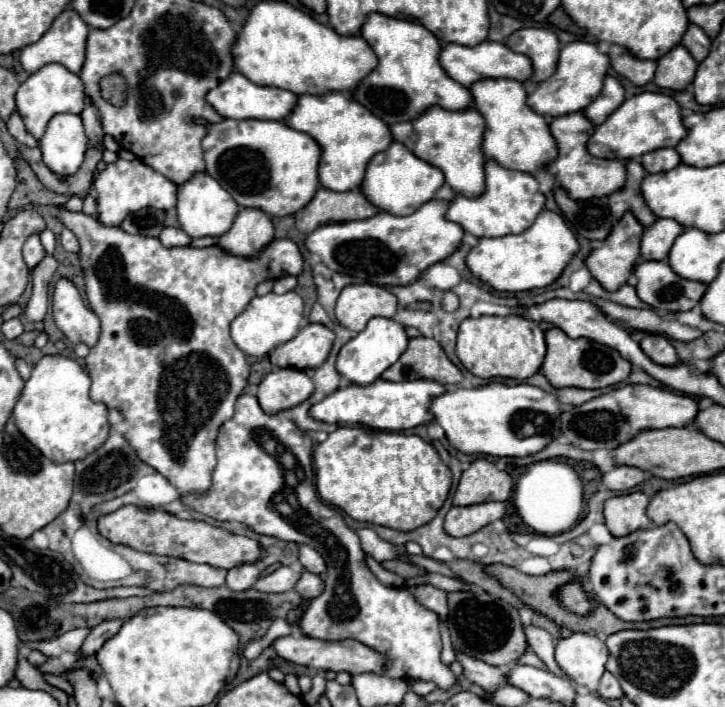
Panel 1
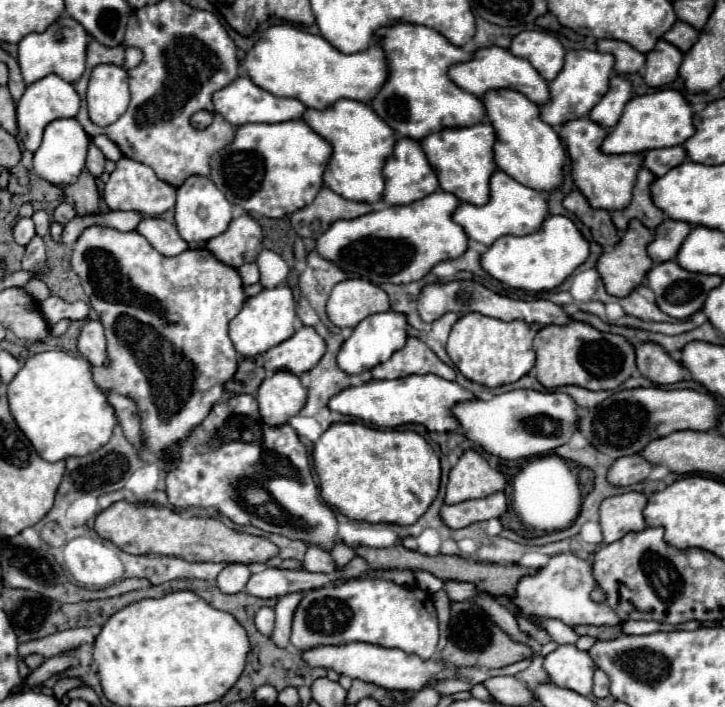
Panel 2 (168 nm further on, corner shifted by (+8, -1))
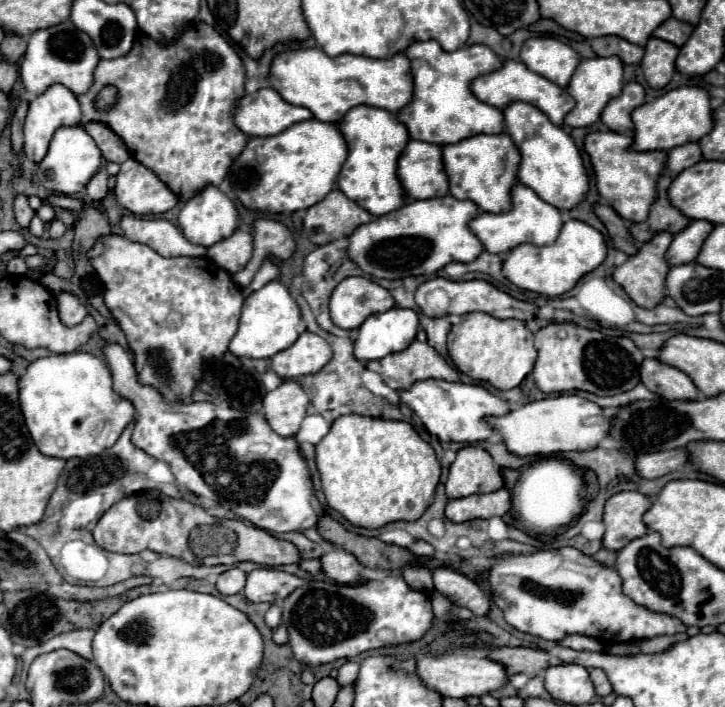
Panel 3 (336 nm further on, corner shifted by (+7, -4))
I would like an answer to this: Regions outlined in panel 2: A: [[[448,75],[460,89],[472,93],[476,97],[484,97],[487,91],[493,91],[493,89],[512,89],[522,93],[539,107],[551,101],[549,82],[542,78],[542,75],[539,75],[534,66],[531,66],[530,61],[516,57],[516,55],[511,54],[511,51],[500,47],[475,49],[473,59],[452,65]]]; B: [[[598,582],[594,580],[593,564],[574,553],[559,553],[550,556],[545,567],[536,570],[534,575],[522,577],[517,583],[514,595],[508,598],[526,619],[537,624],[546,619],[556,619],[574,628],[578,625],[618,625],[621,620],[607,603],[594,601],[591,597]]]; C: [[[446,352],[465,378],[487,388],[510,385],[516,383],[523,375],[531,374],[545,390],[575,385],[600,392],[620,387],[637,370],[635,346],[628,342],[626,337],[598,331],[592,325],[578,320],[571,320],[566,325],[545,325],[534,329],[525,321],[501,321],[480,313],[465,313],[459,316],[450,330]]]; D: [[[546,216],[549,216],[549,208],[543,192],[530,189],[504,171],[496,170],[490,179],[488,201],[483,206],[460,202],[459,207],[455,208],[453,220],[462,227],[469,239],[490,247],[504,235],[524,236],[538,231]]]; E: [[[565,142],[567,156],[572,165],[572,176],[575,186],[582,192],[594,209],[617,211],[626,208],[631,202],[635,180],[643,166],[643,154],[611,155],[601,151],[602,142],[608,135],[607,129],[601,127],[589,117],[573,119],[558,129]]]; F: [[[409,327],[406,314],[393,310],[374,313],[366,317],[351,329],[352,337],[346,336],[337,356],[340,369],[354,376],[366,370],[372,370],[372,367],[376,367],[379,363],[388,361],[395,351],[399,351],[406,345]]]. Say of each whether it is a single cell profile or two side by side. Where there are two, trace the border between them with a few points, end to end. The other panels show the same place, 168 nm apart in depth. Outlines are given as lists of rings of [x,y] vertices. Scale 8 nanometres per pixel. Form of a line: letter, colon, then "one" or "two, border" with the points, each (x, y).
A: one
B: one
C: two, border (536, 329), (532, 340), (535, 354), (534, 367), (529, 373)
D: one
E: one
F: one

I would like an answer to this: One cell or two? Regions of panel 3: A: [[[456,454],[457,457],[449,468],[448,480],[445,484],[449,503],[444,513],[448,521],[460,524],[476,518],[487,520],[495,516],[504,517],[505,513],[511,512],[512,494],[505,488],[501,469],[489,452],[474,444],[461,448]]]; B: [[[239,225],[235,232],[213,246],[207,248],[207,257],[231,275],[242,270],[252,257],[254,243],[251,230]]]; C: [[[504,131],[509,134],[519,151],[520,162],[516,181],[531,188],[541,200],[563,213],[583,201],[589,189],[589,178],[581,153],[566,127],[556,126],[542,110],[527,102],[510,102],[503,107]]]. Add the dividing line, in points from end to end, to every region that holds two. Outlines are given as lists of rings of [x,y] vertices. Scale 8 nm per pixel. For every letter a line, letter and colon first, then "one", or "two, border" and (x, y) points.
A: two, border (504, 487), (488, 493), (475, 493), (449, 501)
B: one
C: one

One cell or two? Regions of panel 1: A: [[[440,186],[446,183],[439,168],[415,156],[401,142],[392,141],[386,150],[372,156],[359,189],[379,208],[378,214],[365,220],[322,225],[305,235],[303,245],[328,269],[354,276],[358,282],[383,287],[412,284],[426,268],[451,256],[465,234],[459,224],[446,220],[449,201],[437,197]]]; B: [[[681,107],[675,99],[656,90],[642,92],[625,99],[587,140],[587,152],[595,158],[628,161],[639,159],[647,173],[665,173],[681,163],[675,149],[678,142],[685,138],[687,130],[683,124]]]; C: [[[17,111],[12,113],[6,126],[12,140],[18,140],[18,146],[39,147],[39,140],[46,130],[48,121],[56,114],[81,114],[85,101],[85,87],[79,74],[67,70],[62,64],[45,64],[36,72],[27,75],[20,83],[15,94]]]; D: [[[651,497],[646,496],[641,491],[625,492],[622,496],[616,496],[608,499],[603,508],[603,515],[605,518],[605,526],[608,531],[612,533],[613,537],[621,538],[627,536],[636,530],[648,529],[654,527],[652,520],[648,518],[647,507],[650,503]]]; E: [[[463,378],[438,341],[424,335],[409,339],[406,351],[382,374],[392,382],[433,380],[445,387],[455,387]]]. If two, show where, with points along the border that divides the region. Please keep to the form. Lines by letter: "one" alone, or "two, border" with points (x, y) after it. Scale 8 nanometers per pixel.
A: two, border (437, 197), (422, 203), (413, 212), (406, 215), (394, 215), (383, 210), (379, 211)
B: two, border (674, 147), (659, 147), (643, 153), (638, 158)
C: two, border (17, 111), (24, 126), (38, 140)
D: one
E: one

